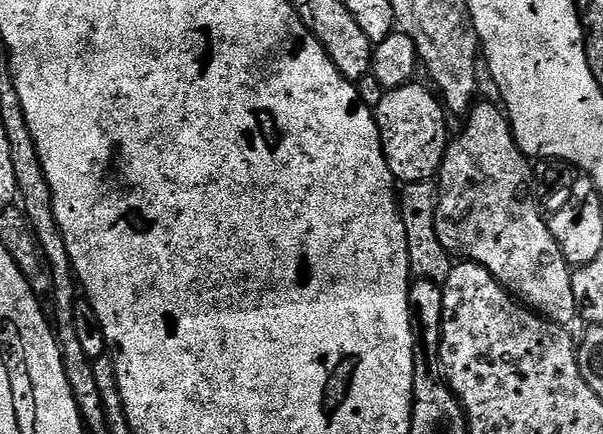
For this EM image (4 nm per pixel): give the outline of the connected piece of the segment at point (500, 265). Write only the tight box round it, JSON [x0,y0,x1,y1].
[437,100,577,327]

